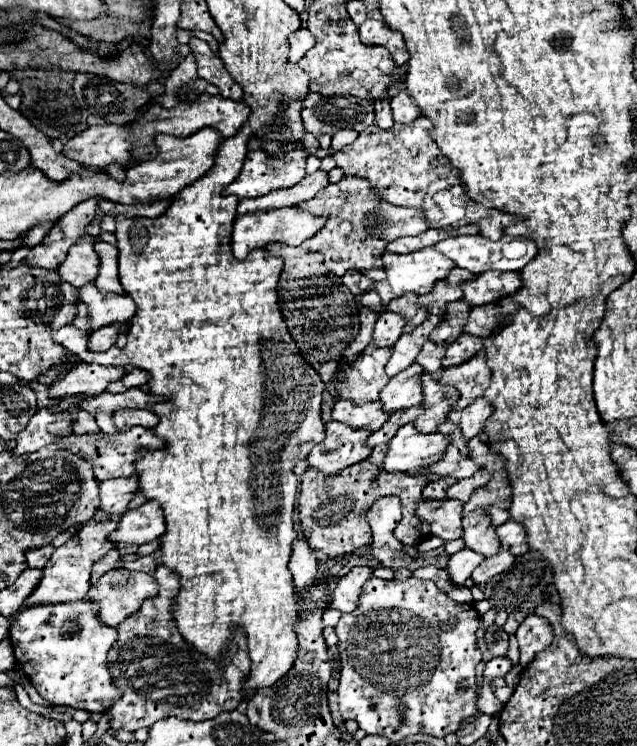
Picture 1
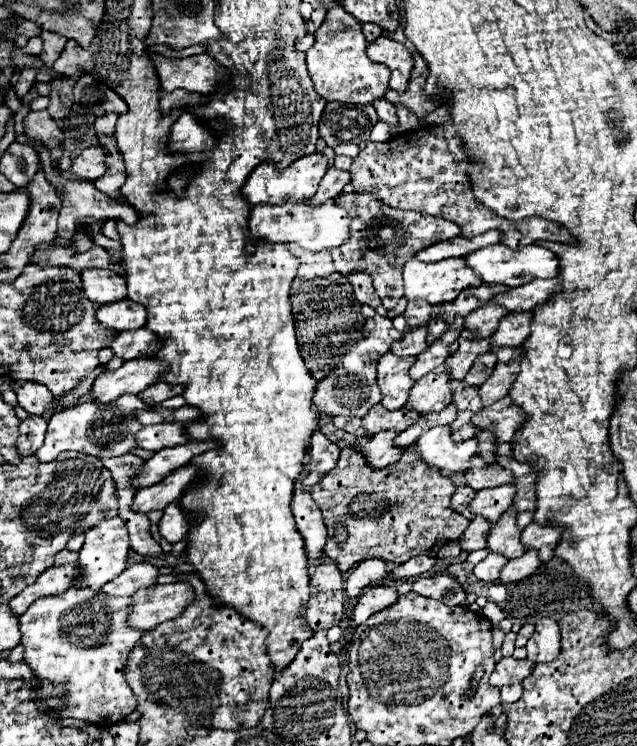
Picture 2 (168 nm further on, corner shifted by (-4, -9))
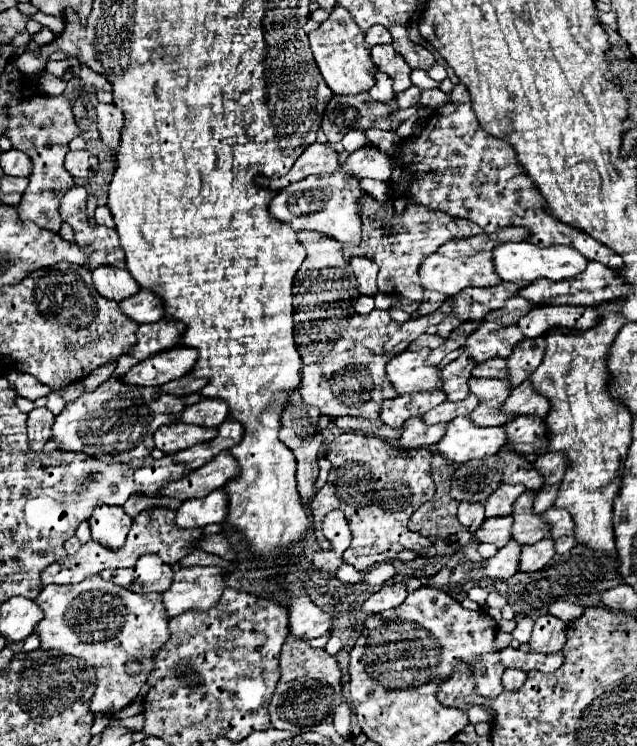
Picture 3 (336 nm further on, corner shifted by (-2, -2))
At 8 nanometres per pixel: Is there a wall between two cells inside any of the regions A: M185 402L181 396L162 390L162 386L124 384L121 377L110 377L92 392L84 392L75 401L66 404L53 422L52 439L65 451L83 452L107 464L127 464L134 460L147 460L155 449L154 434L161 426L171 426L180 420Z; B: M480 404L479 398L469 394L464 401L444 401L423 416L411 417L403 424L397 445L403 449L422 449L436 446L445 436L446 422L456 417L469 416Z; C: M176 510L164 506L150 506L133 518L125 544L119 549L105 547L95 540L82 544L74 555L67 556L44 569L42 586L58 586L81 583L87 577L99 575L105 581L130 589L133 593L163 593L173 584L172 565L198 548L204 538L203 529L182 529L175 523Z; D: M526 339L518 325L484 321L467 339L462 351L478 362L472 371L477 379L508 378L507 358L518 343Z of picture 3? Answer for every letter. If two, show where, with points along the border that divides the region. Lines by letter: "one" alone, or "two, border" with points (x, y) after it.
A: one
B: two, border (422, 416), (429, 424), (445, 422)
C: two, border (171, 565), (153, 553), (146, 553), (134, 565), (122, 568), (106, 568), (98, 574)
D: two, border (506, 360), (501, 357), (493, 357), (478, 363)

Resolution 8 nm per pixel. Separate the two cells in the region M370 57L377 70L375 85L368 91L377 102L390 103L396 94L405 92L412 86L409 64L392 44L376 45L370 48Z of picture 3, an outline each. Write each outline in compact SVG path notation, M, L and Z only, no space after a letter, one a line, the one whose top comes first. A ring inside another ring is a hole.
M392 44L376 45L370 48L370 57L377 70L384 71L393 79L395 94L405 92L412 86L409 64L401 54L393 49Z
M376 70L375 85L368 91L370 96L377 102L390 103L396 98L395 91L393 89L393 79L390 79L389 75L381 70Z

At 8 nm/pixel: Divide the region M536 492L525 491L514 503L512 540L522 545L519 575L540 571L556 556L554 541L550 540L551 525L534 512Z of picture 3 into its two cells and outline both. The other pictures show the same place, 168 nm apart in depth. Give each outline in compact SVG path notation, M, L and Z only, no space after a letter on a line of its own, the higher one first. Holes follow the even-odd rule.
M528 490L521 494L514 503L512 540L518 541L522 546L550 536L551 525L542 517L542 514L534 512L535 498L536 492Z
M550 536L544 537L541 541L533 542L533 544L523 545L519 575L540 571L550 563L554 556L556 556L555 546L554 541L550 540Z

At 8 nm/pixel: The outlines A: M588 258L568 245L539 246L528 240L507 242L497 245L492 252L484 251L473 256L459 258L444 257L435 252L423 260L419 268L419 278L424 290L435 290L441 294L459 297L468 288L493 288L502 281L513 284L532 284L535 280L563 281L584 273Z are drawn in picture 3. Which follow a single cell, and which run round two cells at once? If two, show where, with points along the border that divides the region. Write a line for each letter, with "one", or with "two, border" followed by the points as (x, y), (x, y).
A: two, border (492, 252), (494, 269), (502, 280)

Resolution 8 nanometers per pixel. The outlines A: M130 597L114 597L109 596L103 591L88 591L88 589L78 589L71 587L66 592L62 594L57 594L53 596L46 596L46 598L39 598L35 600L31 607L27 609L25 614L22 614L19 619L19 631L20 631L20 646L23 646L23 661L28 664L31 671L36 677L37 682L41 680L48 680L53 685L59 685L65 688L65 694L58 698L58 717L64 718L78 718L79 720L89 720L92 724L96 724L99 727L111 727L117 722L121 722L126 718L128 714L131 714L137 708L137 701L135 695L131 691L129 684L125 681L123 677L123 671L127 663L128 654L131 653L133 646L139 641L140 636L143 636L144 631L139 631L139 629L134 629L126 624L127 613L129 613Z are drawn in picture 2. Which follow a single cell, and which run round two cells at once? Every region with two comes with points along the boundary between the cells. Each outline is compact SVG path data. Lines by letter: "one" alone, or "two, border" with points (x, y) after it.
A: one

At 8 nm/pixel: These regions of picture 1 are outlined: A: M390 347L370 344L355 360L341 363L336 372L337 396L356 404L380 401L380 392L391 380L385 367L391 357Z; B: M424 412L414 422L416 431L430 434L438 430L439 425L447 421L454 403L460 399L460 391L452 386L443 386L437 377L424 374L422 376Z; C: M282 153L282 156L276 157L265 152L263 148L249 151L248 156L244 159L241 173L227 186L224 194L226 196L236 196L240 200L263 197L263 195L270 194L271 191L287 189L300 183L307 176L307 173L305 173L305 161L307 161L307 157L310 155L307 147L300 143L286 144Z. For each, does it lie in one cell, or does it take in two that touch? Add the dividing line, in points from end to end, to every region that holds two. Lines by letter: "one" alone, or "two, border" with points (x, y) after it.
A: one
B: one
C: one

